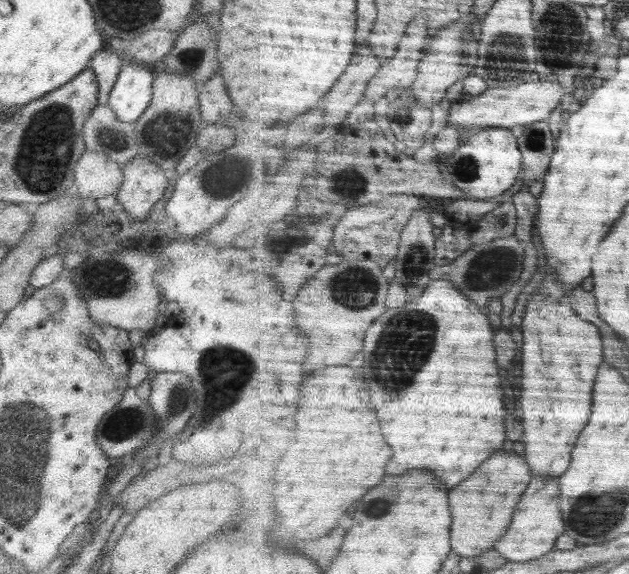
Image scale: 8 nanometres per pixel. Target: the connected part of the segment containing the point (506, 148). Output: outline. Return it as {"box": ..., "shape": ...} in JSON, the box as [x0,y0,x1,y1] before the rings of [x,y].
{"box":[442,127,524,199],"shape":[[[487,127],[472,134],[449,158],[449,162],[442,162],[449,179],[475,199],[491,199],[505,194],[517,185],[519,174],[524,170],[524,152],[519,150],[517,136],[513,130],[503,127]]]}

